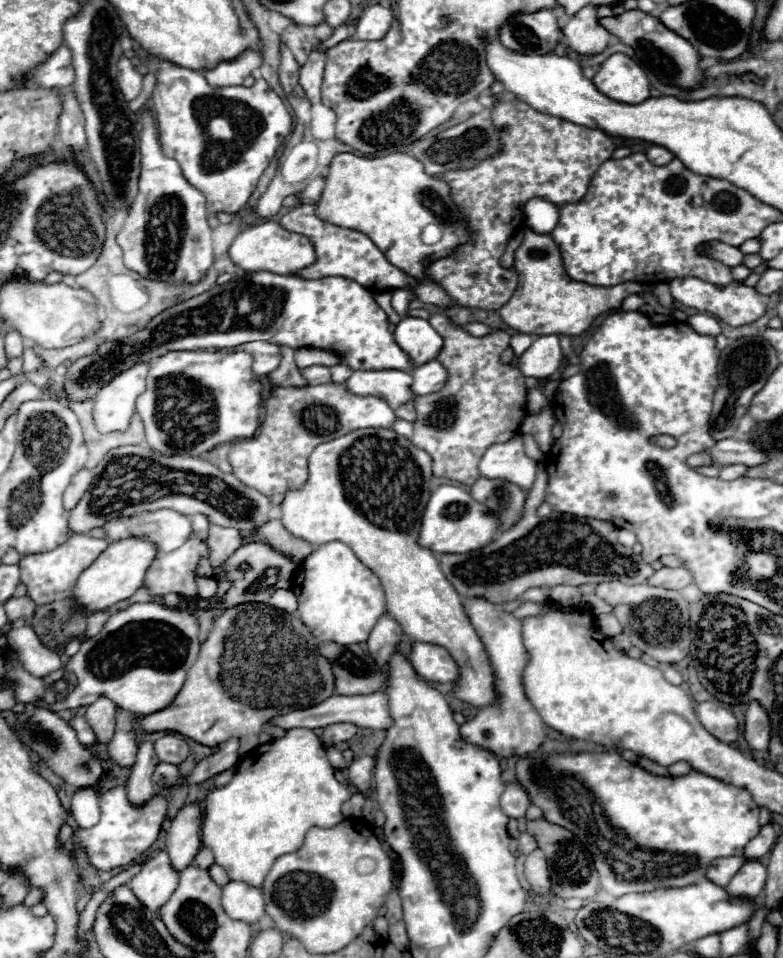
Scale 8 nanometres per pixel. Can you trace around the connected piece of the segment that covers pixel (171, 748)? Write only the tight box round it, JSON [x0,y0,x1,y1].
[155,734,189,764]

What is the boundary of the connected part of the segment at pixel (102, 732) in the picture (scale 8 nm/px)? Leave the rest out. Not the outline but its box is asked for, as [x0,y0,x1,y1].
[85,698,117,744]

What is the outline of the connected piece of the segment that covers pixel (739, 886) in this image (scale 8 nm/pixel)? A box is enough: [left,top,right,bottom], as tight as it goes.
[727,860,767,898]

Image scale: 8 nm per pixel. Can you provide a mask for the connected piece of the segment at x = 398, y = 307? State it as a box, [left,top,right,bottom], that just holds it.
[391,288,415,316]

